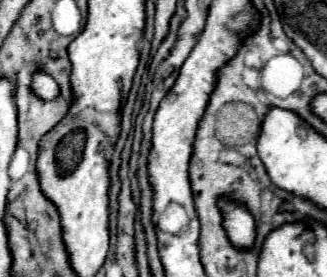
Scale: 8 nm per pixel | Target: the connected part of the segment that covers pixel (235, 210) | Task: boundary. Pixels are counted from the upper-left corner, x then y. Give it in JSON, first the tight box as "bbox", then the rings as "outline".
{"bbox":[219,198,255,248],"outline":[[[225,198],[219,200],[219,206],[221,206],[223,216],[225,216],[223,224],[225,224],[225,230],[227,230],[231,244],[237,248],[253,246],[253,242],[255,242],[255,220],[253,220],[253,216],[245,208],[241,208],[241,206],[225,200]]]}

